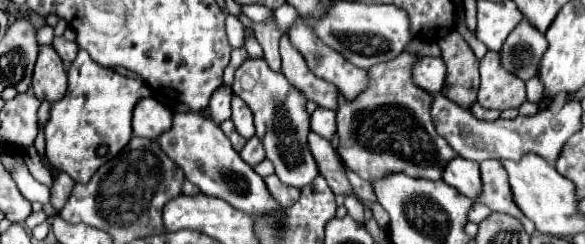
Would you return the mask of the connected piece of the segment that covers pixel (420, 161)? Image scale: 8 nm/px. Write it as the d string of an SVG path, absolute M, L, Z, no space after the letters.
M404 53L392 61L368 69L370 87L354 99L338 93L338 153L342 161L364 181L384 179L392 173L406 173L430 181L442 179L442 167L458 153L442 139L430 117L432 95L418 89L410 79L410 67L420 55Z

